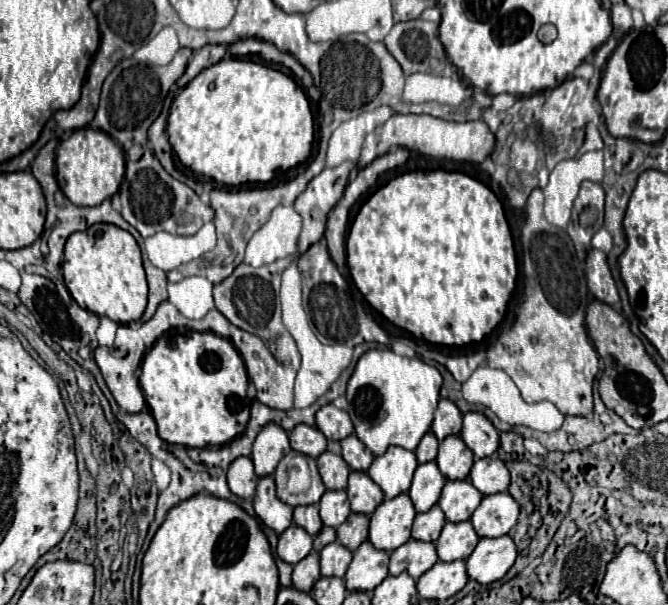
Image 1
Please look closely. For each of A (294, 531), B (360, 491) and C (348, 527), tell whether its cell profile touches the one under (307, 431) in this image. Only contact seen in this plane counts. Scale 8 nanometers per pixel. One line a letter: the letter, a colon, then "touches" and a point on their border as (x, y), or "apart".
A: apart
B: apart
C: apart

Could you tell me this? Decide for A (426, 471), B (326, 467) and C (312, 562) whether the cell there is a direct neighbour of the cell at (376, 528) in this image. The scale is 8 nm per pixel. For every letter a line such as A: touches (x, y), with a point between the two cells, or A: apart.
A: touches (412, 502)
B: apart
C: apart

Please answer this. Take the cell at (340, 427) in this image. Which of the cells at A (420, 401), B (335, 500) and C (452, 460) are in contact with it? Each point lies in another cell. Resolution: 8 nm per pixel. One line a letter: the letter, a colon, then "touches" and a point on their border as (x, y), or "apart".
A: touches (350, 420)
B: apart
C: apart

